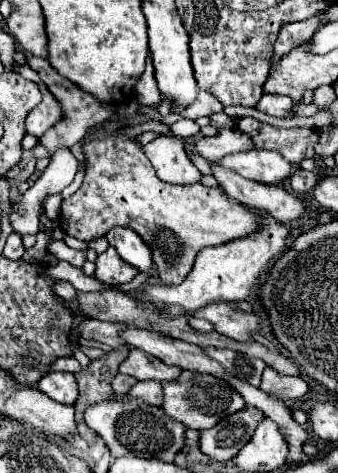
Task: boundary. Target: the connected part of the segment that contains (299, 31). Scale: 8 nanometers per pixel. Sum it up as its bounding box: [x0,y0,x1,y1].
[272,16,320,66]

